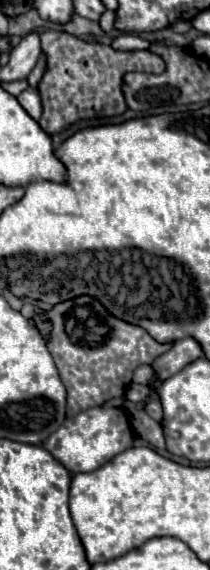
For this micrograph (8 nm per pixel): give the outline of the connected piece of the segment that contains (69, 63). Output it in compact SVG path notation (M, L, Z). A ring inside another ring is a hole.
M48 32L40 34L42 50L46 52L46 72L38 84L42 98L42 118L40 128L48 134L64 130L68 124L82 118L110 118L126 110L122 98L122 76L126 72L150 72L160 74L166 64L160 56L150 50L138 52L116 52L106 44L88 44L78 40L68 32Z

